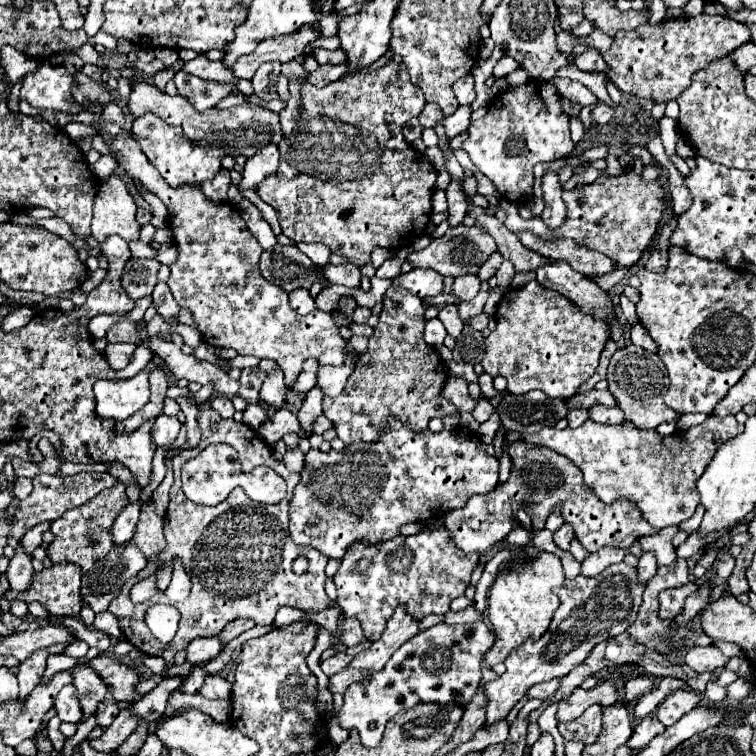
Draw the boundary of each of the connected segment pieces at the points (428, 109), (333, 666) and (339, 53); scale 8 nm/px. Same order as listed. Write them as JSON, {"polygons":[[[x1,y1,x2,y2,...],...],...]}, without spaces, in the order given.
{"polygons":[[[427,104,425,106,425,110,419,114,419,120,421,120,421,126,423,128,433,128,435,126,435,122,437,120,441,120,443,118,443,112,441,112,441,108,437,106,437,104]],[[337,652,337,654,333,654,331,658,327,658,327,660,321,662,321,670,323,670,327,676,333,676,333,674,341,672,343,668,347,668,349,662,351,662,351,656,349,656,349,654]],[[319,48,319,50,313,52,313,56,315,56,315,60,319,64,341,64,345,60,345,52,341,48,337,48,337,50,323,50,323,48]]]}

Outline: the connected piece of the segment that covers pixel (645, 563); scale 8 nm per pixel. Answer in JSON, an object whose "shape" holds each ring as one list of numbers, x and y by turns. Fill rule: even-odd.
{"shape":[[645,552,641,558,639,558,639,564,637,564,637,580,647,584,657,572,657,564,655,564,655,556,651,552]]}

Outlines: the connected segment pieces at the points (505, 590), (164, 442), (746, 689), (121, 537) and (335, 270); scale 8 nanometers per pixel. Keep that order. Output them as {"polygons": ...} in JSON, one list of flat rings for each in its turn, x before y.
{"polygons":[[[527,546,525,552,527,556,531,556,531,560,515,568,503,568,489,590,487,618,491,620,495,632,495,644,485,656,485,662,489,666,505,662,511,650,515,650,525,640,539,640,539,636,547,632,555,608,559,608,559,596,555,594,555,588,565,584,559,556,539,552,533,546]],[[161,414,153,428,151,428,151,440,163,448,163,446,169,446,171,442,175,442,177,434,179,434,179,428,181,428,181,422,177,420,177,416,165,416]],[[737,678,735,682,731,682,729,686,725,686,727,688,727,696,725,696,725,700,743,700,749,692,751,692,751,682,749,680,745,680,745,678]],[[135,500,135,502,127,502,123,512,119,512,119,516,117,516,117,520,111,528,113,542,117,546,125,544,135,534,135,526,137,526,137,520,139,520,139,510,141,510,141,500]],[[325,264,323,274,329,284,343,284,349,288,359,288,361,274,355,264]]]}

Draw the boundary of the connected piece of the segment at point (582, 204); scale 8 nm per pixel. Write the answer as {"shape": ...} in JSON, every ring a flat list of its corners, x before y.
{"shape":[[625,168,619,176,603,174,593,184,577,186,569,192,563,192,563,200,567,204,567,218,563,222,563,232,559,228,547,228,543,224,541,216,535,216,524,220,517,214,515,204,505,204,505,198,501,200,501,208,507,210,507,222,505,226,511,232,523,232,527,228,529,232,535,232,537,236,543,236,545,240,561,240,569,238,577,244,583,244,585,248,591,248,593,252,603,252,605,256,611,256,615,260,615,270,629,270,647,250,649,242,653,240,659,220,663,216,663,210,667,208,667,194,659,180,645,182,641,174,633,172,633,168]]}

